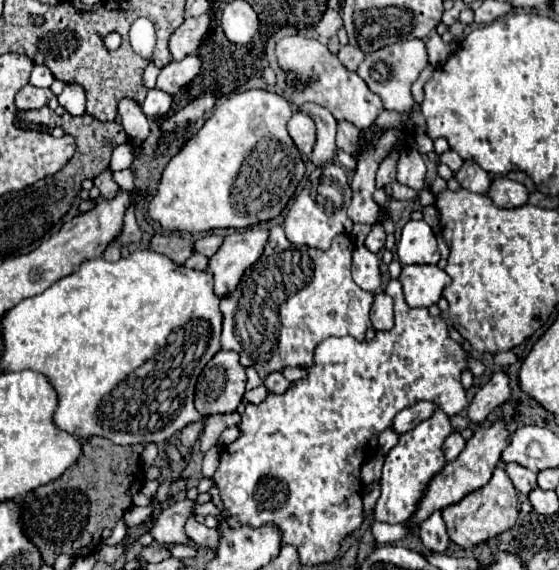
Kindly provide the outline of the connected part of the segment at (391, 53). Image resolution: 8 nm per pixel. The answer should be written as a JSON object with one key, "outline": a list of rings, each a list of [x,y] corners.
{"outline":[[[409,40],[401,44],[391,44],[387,48],[381,48],[377,52],[371,52],[365,56],[363,64],[359,66],[357,74],[365,80],[371,92],[381,96],[385,110],[408,113],[413,108],[411,98],[411,84],[419,78],[423,68],[427,66],[427,50],[423,40]]]}

